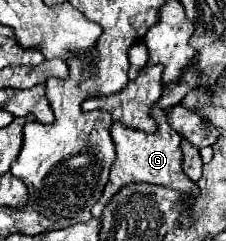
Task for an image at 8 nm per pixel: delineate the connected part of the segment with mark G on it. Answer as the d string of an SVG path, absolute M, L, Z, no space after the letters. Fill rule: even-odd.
M187 74L183 84L173 84L173 86L169 86L169 88L163 90L161 100L155 104L155 108L151 112L153 118L157 120L157 126L159 126L159 130L155 134L145 134L141 130L129 130L129 128L117 124L117 122L111 126L111 138L115 142L117 158L113 162L111 176L109 176L109 182L107 182L107 186L103 190L103 196L95 204L95 208L91 210L95 218L99 218L99 220L103 218L103 208L105 208L107 200L111 200L111 196L115 196L115 192L119 192L119 188L123 188L127 184L157 184L157 186L173 188L173 190L181 192L181 200L177 202L177 208L181 212L185 212L185 214L191 214L191 210L187 208L187 204L191 204L193 198L199 196L199 186L193 180L187 180L187 176L181 170L181 148L179 148L181 136L167 124L167 118L165 118L165 112L163 112L163 108L179 104L179 100L193 88L193 82L189 82L189 78L195 78L195 82L199 82L197 74L195 76Z

